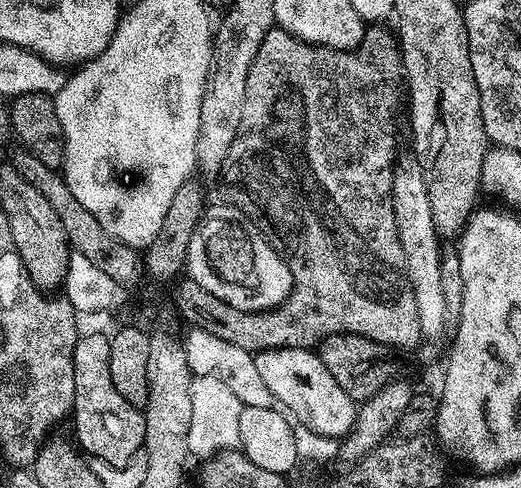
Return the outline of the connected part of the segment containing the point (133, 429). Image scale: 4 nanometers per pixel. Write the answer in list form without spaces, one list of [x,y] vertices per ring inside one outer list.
[[[84,334],[71,347],[74,362],[74,404],[70,422],[76,425],[77,447],[89,459],[97,458],[106,464],[125,466],[130,456],[144,449],[146,424],[144,415],[132,404],[126,404],[110,380],[110,337],[105,334]]]

